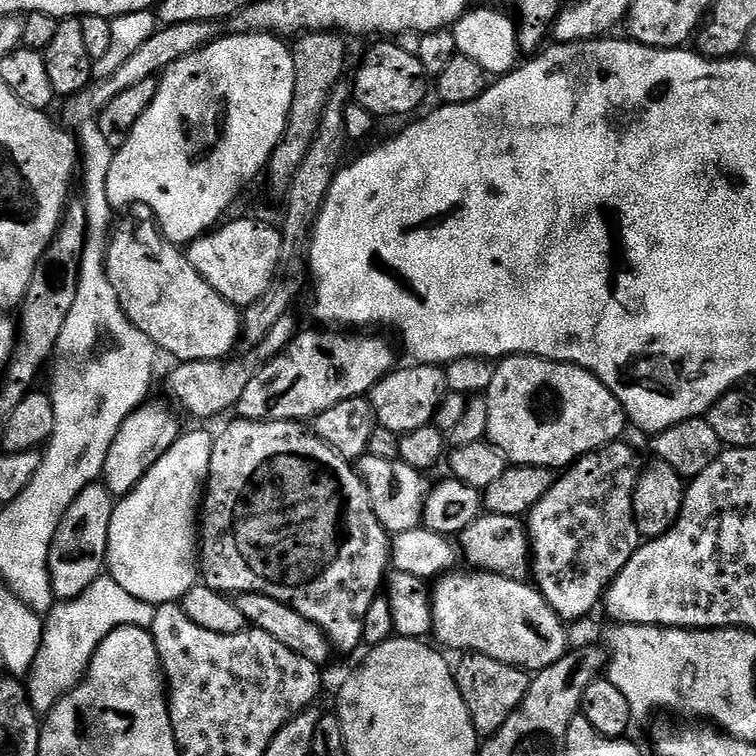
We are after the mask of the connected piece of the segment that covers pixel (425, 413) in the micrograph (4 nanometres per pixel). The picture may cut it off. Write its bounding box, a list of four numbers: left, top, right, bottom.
[370,362,446,437]

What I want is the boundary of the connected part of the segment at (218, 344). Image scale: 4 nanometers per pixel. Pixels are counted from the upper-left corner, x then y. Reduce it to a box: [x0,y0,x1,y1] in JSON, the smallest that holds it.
[104,223,241,362]

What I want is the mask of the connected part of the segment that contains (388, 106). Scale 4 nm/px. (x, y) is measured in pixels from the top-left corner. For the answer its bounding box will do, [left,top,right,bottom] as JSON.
[350,42,430,118]

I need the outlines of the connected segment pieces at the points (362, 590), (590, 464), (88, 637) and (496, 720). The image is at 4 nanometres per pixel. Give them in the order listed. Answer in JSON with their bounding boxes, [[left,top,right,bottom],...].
[[198,419,390,653],[526,442,642,622],[26,574,157,714],[454,654,530,734]]

